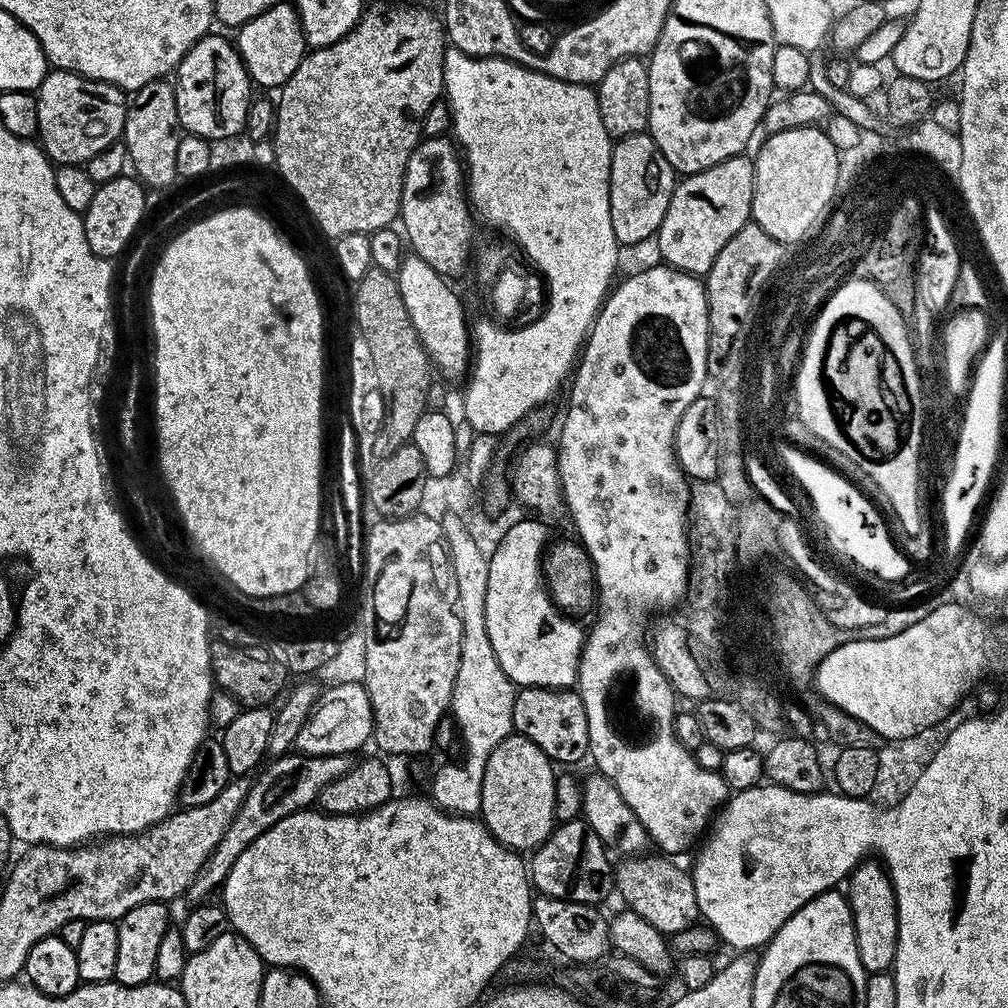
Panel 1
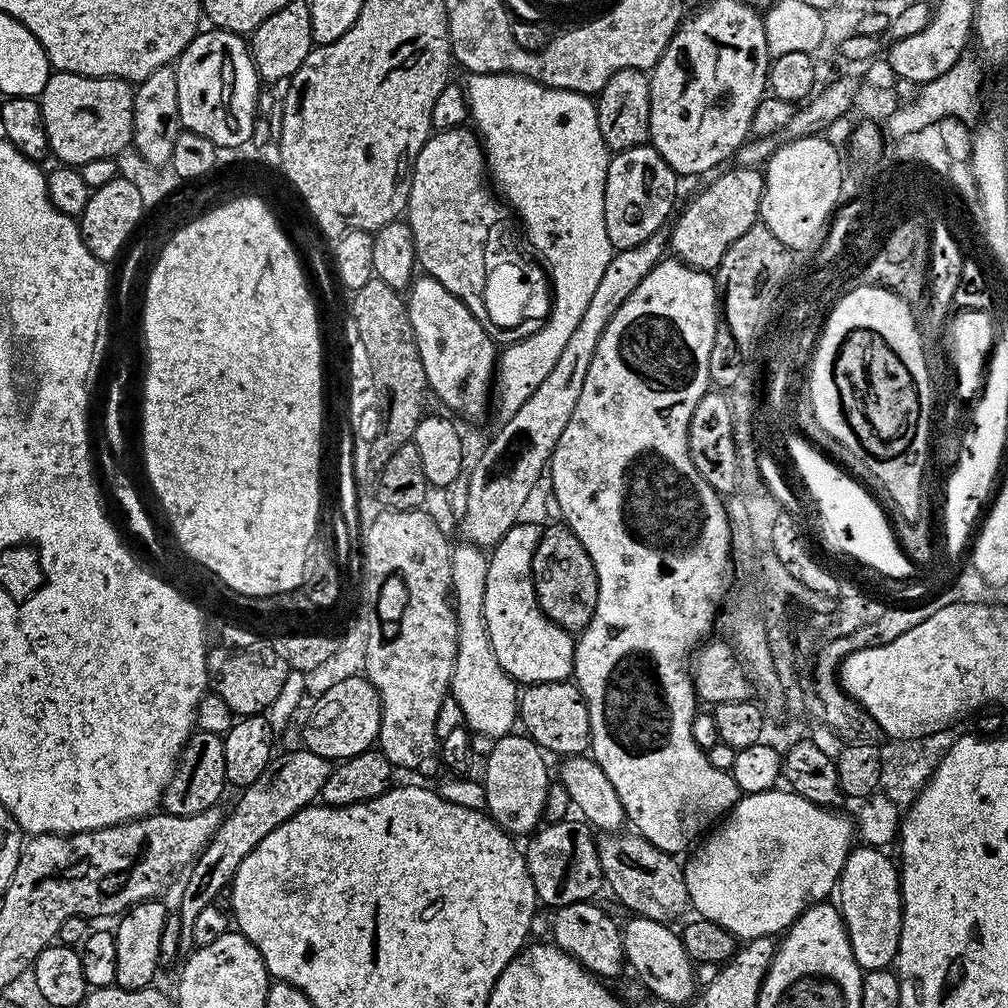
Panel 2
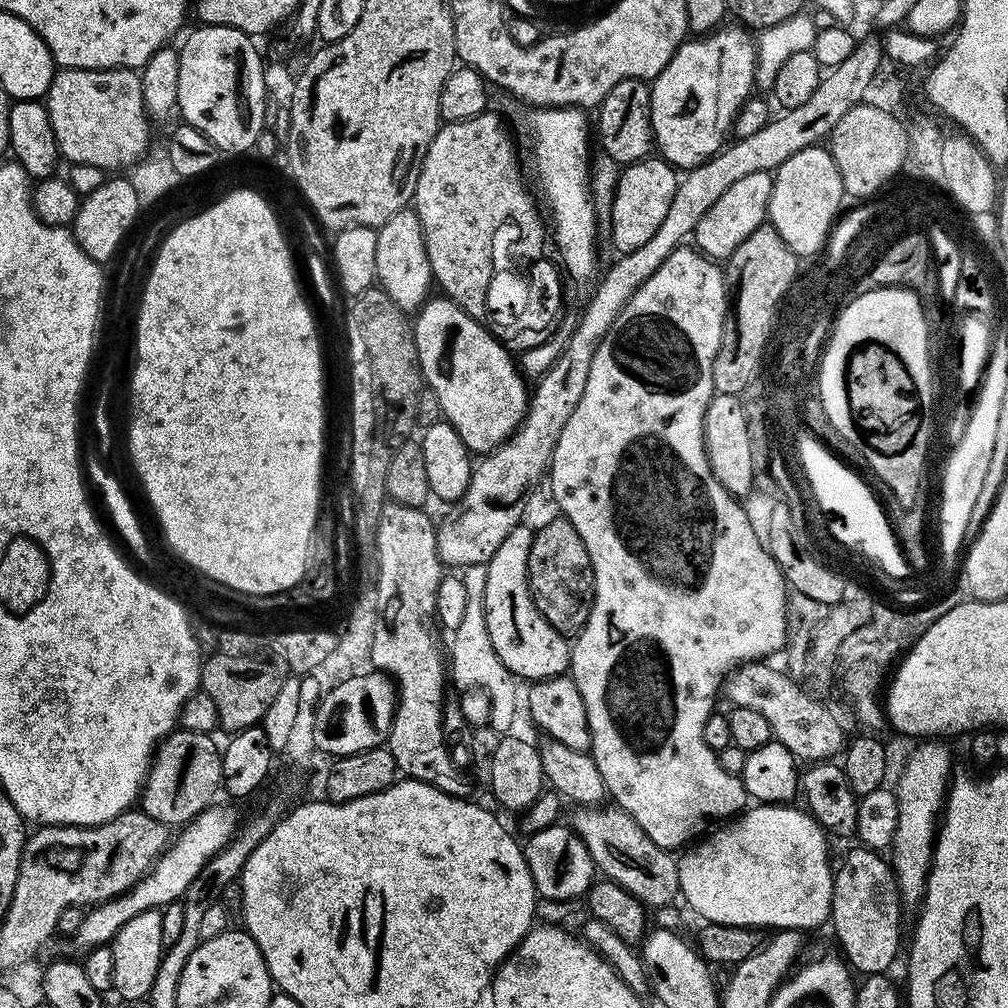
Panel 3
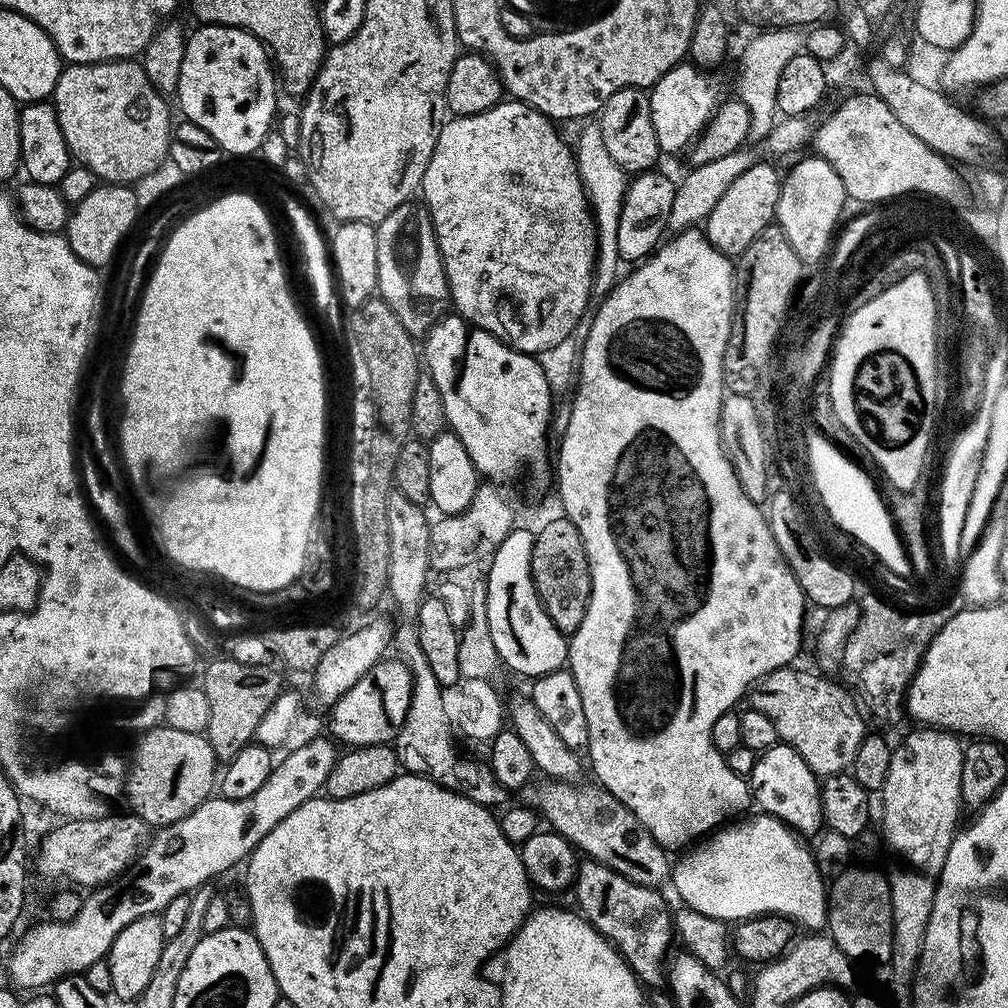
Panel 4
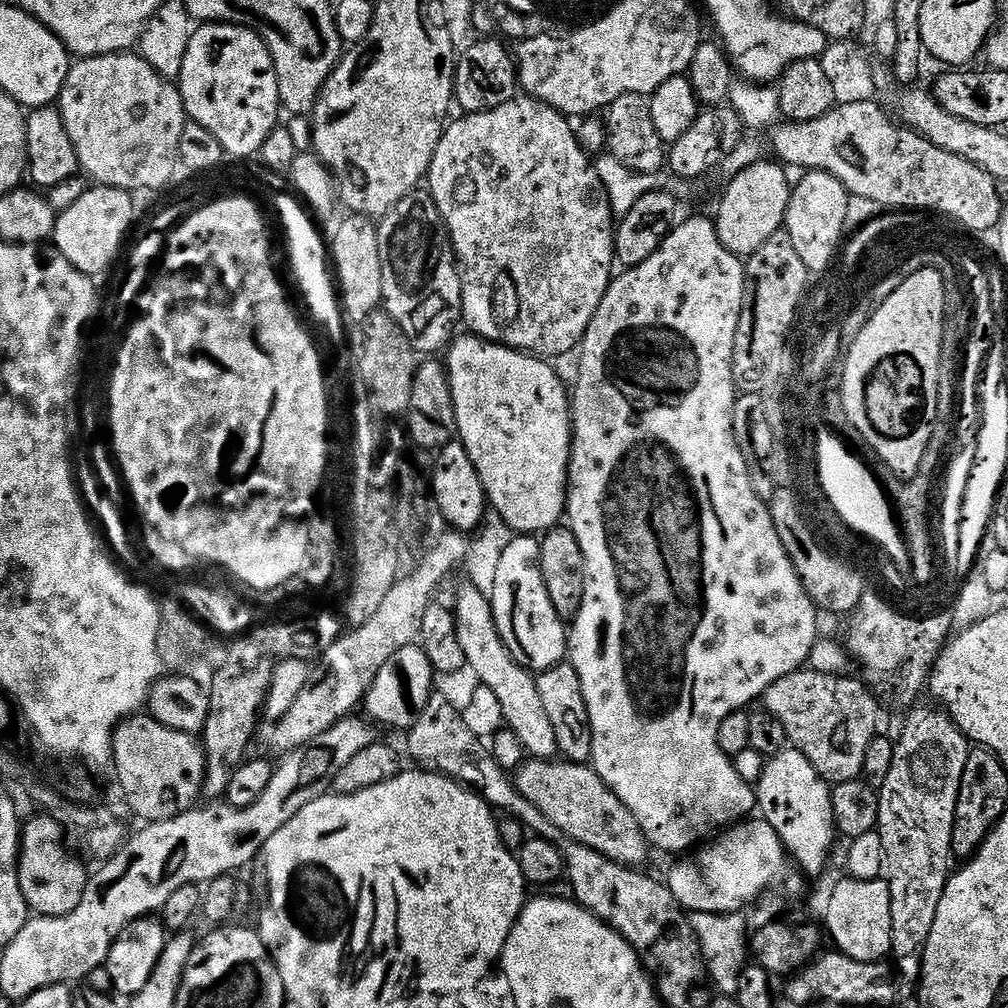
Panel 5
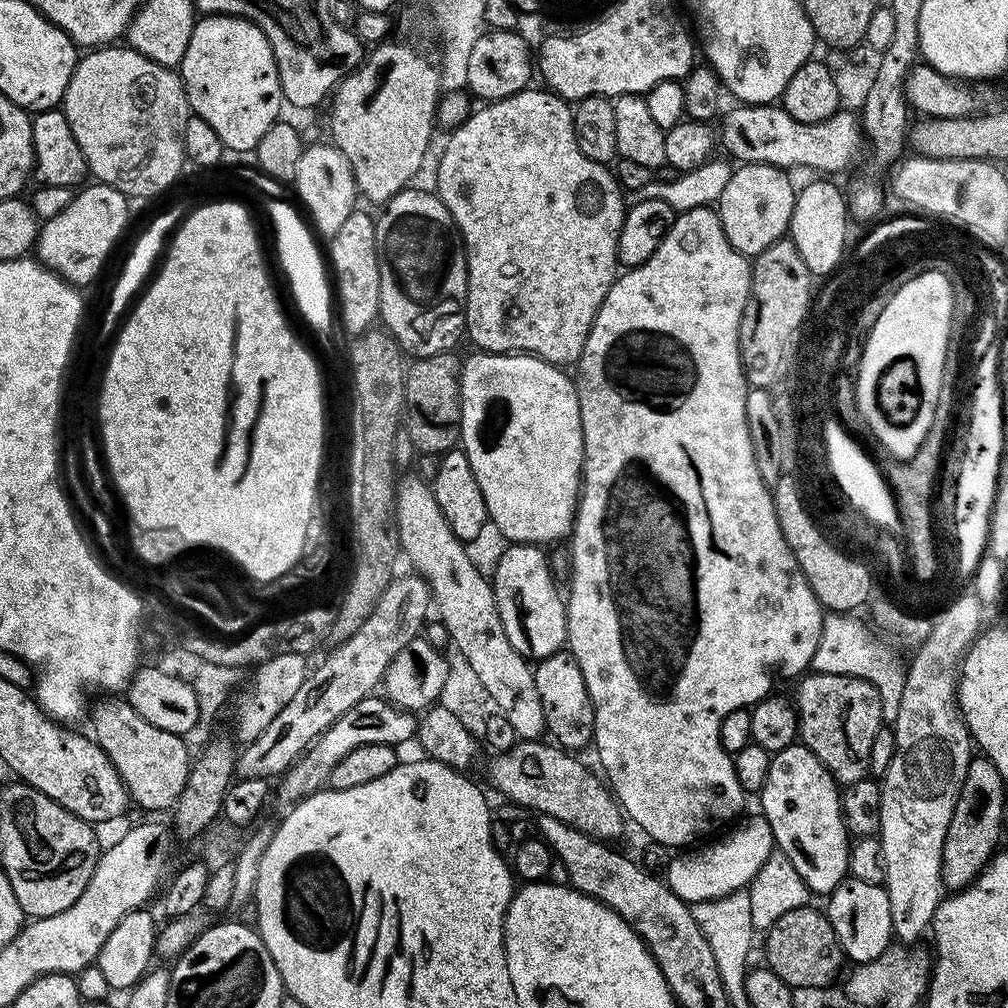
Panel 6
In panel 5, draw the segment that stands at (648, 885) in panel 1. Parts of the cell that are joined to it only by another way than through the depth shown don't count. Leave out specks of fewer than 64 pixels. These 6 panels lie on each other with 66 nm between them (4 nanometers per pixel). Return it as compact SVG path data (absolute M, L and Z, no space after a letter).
M525 758L514 769L514 783L522 798L534 802L558 830L579 844L598 850L598 854L619 864L640 866L650 853L648 839L634 814L630 814L618 794L602 782L591 763L563 758Z

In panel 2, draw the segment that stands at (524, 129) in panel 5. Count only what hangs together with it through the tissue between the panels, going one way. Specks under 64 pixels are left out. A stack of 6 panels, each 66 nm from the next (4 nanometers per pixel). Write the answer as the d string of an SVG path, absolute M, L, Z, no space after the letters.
M471 127L451 128L449 132L433 131L422 146L416 165L412 167L412 185L408 195L406 223L412 231L419 267L427 275L433 276L439 284L446 286L446 290L450 290L454 298L458 298L466 307L475 311L480 325L487 330L493 341L499 342L504 336L504 328L496 328L496 324L492 324L492 316L479 309L484 294L484 236L488 236L488 228L492 228L492 224L496 224L500 216L509 216L510 212L494 195L490 184L488 189L487 183L489 184L486 179L486 157L482 141Z

